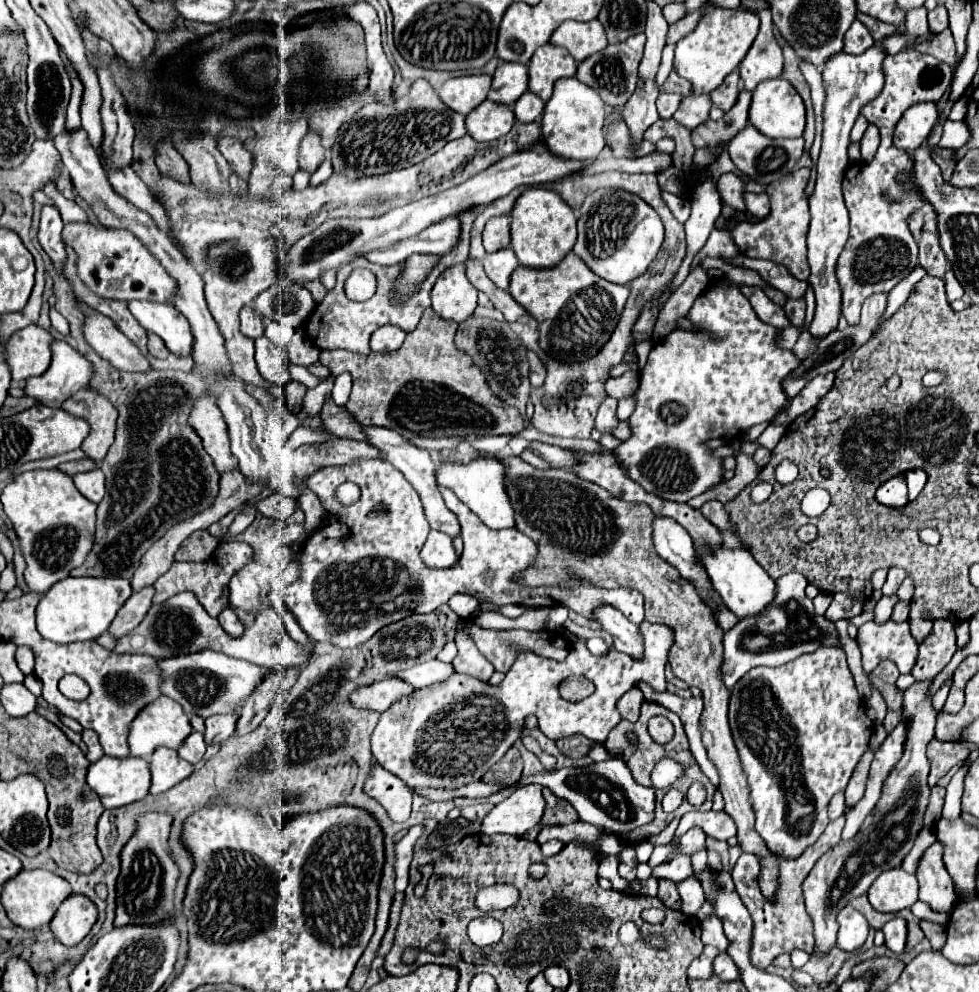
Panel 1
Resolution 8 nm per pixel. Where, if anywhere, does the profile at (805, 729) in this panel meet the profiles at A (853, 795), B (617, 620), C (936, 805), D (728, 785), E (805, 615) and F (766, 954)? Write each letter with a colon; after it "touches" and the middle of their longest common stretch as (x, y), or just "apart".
A: touches (854, 768)
B: apart
C: apart
D: touches (747, 782)
E: touches (784, 663)
F: touches (807, 848)

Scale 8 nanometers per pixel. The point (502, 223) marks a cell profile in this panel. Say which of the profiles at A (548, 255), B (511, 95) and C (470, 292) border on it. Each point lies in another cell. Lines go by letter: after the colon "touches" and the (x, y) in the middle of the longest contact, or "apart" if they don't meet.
A: touches (509, 230)
B: apart
C: apart

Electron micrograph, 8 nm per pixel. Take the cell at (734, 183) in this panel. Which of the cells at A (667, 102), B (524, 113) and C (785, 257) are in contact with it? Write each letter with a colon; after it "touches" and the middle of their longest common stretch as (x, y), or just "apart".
A: apart
B: apart
C: touches (730, 205)

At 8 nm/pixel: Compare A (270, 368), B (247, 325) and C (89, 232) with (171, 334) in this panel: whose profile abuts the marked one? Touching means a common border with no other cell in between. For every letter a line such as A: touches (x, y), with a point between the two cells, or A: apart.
A: apart
B: apart
C: touches (149, 300)

